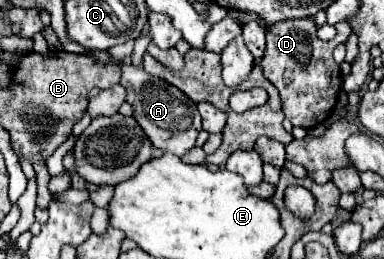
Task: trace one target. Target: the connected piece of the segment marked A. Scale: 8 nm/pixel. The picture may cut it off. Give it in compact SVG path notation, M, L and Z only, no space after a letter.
M118 62L118 64L122 66L122 80L120 80L120 84L128 90L126 102L132 104L132 108L134 108L134 118L136 118L136 122L142 126L142 130L146 132L146 136L150 138L150 142L154 144L154 148L162 148L162 150L172 152L172 154L176 154L176 156L184 156L184 154L194 146L194 142L196 142L196 138L198 138L198 132L202 130L202 118L200 118L200 114L198 114L196 102L192 102L192 100L190 100L182 90L178 90L176 86L172 86L172 84L168 84L168 82L164 82L164 80L158 80L158 78L146 74L140 66L134 68L134 66L130 66L130 64L122 64L122 62Z

